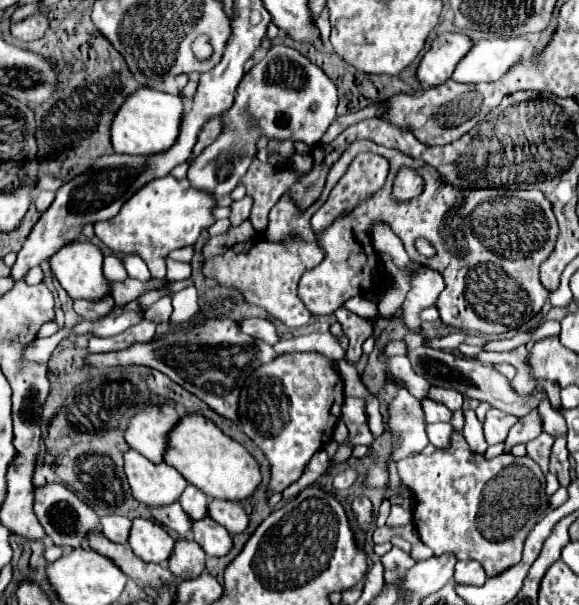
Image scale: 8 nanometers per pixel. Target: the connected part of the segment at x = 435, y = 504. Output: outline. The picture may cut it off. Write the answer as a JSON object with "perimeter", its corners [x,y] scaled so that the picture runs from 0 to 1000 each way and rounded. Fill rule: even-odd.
{"perimeter":[[[784,714],[774,744],[753,744],[746,754],[712,754],[687,767],[687,787],[715,817],[715,869],[725,893],[750,909],[750,919],[784,916],[788,926],[826,926],[843,955],[867,949],[877,936],[888,936],[902,922],[902,899],[922,866],[946,840],[946,820],[940,813],[943,790],[926,764],[915,757],[888,757],[884,750],[864,750],[839,760],[829,750],[808,744],[798,717]]]}

